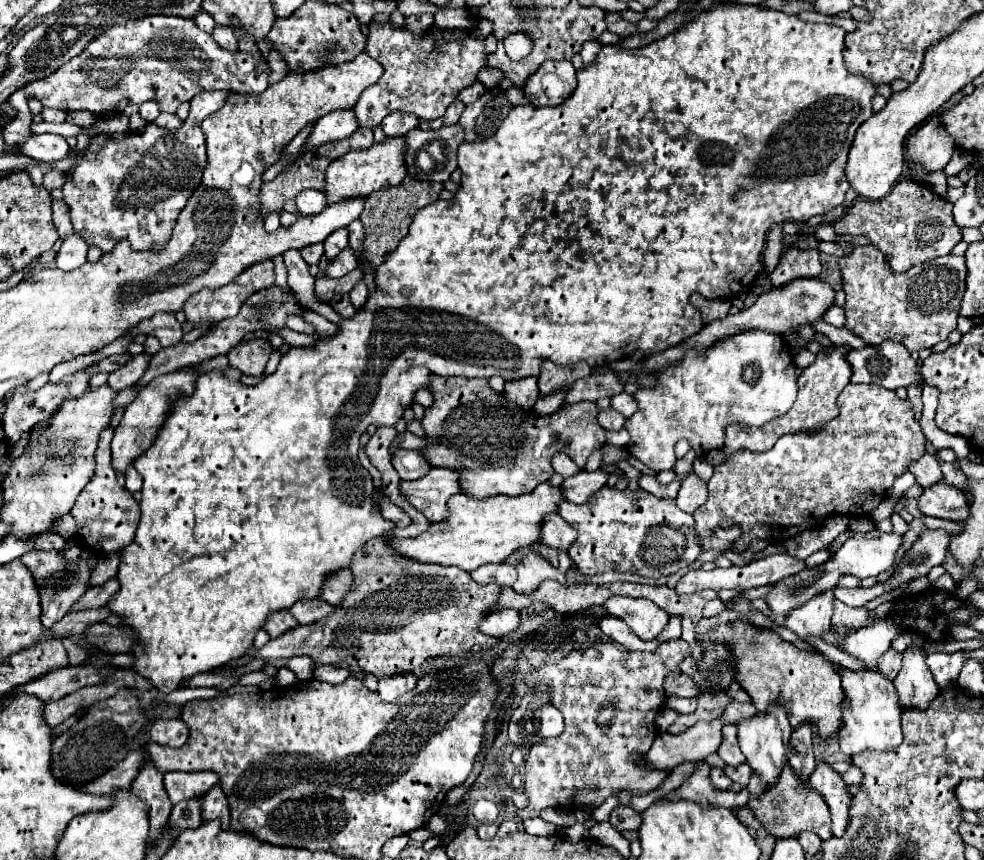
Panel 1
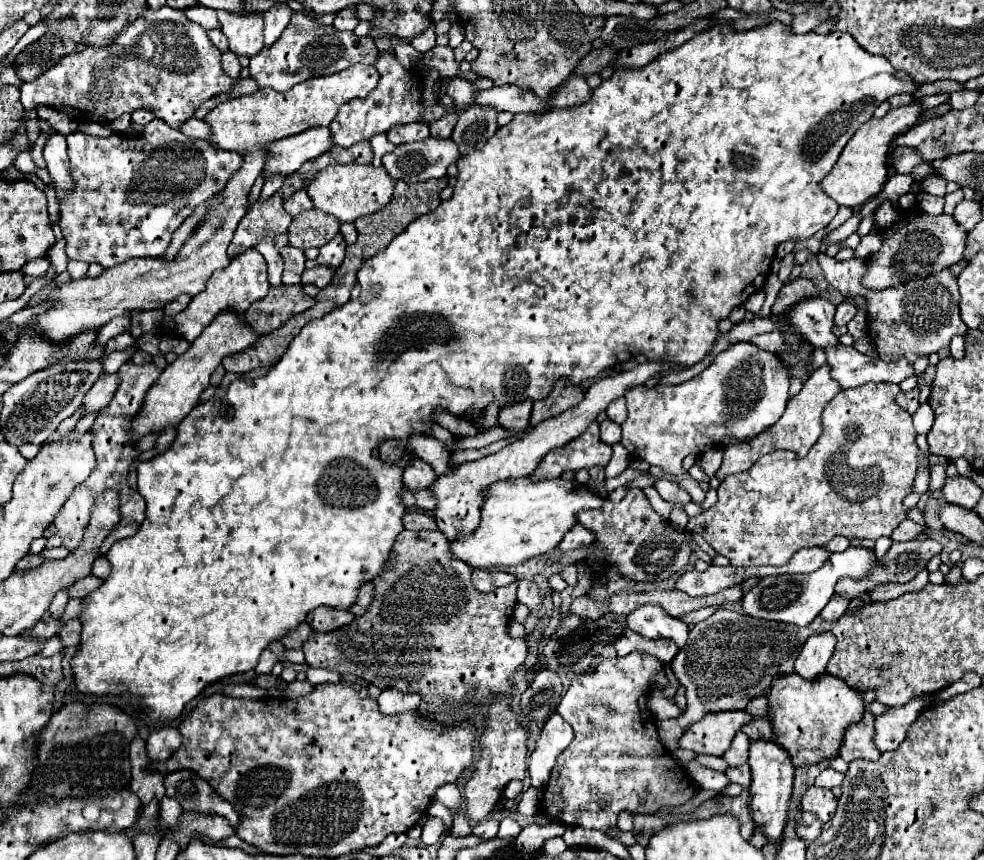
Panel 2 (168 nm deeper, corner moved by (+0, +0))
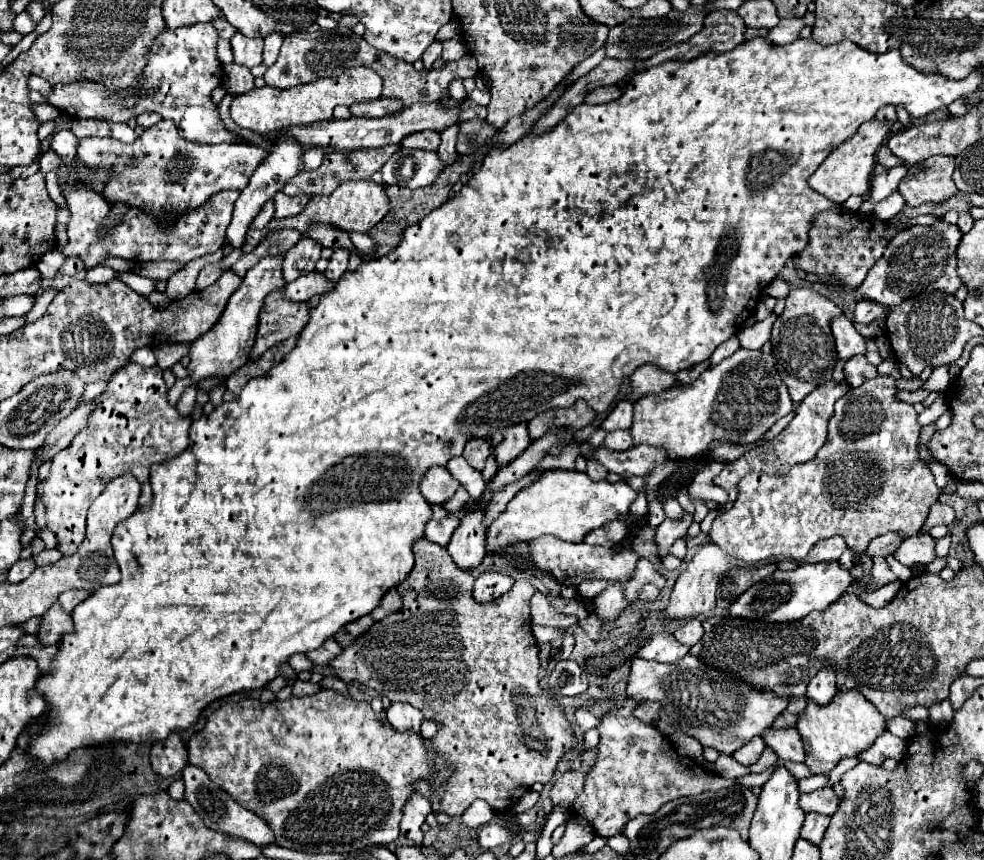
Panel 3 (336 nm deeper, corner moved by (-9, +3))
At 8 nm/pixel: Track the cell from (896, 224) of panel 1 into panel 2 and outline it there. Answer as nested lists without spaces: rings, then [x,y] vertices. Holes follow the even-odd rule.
[[[916,210],[912,220],[900,230],[884,232],[882,248],[874,256],[868,258],[868,270],[862,276],[862,286],[870,290],[884,290],[892,286],[900,286],[914,278],[926,278],[930,274],[938,274],[944,268],[960,262],[966,242],[966,230],[958,226],[958,222],[948,216],[930,216],[926,212]]]

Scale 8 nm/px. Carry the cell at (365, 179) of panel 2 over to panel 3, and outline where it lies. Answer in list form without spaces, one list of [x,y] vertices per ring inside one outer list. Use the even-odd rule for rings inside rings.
[[[361,179],[361,181],[349,181],[349,183],[341,183],[341,187],[337,187],[331,195],[313,195],[307,203],[307,207],[303,209],[303,213],[289,217],[289,219],[273,219],[265,229],[255,230],[249,228],[247,231],[247,241],[243,245],[243,253],[251,252],[260,240],[274,229],[283,229],[283,227],[291,227],[297,229],[299,233],[305,233],[305,229],[309,227],[309,223],[331,223],[337,225],[343,231],[359,231],[359,233],[367,233],[373,225],[377,225],[385,213],[389,213],[389,197],[385,195],[385,185],[379,185],[371,179]]]

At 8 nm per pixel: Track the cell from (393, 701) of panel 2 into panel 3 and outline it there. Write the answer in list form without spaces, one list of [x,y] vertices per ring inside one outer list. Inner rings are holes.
[[[391,703],[391,707],[387,709],[387,719],[389,723],[393,723],[395,729],[399,731],[405,731],[405,729],[411,729],[411,731],[417,731],[419,733],[419,727],[423,723],[423,711],[409,705],[409,703]]]

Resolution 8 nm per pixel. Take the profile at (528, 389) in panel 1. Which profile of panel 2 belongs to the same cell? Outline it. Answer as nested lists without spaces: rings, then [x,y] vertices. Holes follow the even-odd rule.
[[[520,402],[516,406],[506,406],[504,410],[500,410],[498,426],[508,430],[512,436],[520,436],[528,428],[530,410],[532,410],[532,402]]]

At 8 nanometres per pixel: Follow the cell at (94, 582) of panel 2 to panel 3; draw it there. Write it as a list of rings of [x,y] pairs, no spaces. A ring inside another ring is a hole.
[[[73,589],[73,591],[65,591],[65,593],[61,593],[59,603],[61,603],[63,611],[71,613],[71,611],[73,611],[81,601],[85,601],[89,595],[91,595],[89,591],[77,591],[77,589]]]

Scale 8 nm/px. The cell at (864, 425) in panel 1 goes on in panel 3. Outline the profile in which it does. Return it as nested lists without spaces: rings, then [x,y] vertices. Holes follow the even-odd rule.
[[[879,375],[865,381],[861,387],[849,389],[837,403],[835,413],[829,419],[829,433],[825,445],[817,457],[791,467],[785,475],[749,473],[739,483],[739,493],[733,507],[721,513],[709,531],[709,537],[725,553],[755,565],[759,561],[779,559],[779,555],[791,561],[803,561],[809,549],[827,537],[841,535],[855,553],[867,549],[869,541],[889,531],[899,531],[903,537],[915,535],[929,515],[929,507],[937,501],[939,489],[933,481],[933,473],[917,455],[917,443],[921,425],[917,423],[917,411],[913,405],[895,397],[897,385],[891,375]]]

